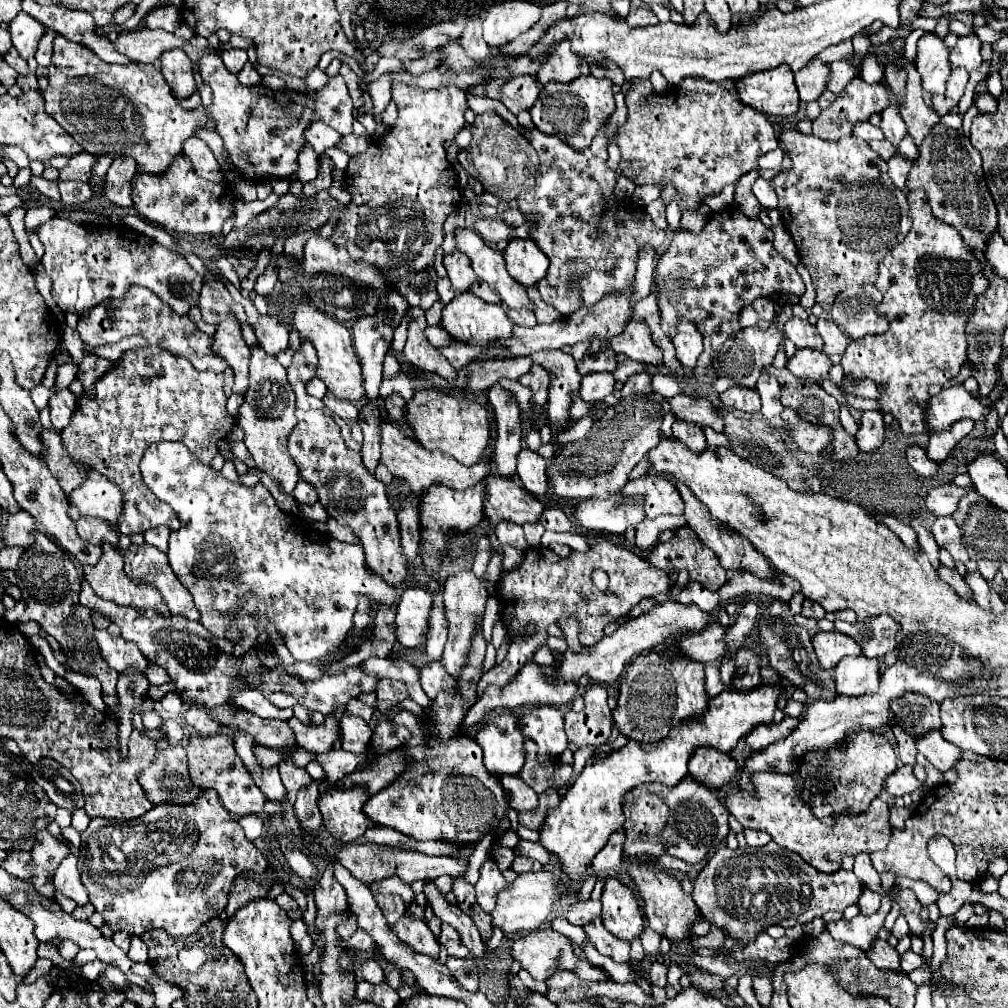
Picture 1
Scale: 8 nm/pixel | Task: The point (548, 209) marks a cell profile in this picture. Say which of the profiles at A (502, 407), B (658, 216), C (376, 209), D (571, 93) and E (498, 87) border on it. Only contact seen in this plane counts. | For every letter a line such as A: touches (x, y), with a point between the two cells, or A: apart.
A: apart
B: touches (654, 222)
C: touches (466, 101)
D: touches (566, 142)
E: touches (494, 99)

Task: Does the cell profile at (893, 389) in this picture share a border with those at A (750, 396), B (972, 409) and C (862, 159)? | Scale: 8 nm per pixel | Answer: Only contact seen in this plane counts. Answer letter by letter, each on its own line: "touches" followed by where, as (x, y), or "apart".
A: apart
B: touches (925, 415)
C: touches (902, 240)

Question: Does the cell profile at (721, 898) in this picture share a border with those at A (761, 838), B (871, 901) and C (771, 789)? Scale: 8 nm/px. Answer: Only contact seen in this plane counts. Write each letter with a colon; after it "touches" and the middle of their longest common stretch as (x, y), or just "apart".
A: touches (759, 846)
B: touches (860, 894)
C: touches (804, 859)

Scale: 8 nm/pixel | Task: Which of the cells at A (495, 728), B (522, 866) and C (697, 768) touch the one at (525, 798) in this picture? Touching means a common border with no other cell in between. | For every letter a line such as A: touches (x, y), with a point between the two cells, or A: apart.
A: touches (508, 773)
B: apart
C: apart

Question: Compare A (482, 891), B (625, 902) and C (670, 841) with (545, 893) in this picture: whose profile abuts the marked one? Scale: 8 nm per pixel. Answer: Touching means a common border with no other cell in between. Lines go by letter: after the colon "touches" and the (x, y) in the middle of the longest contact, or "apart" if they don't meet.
A: touches (496, 897)
B: apart
C: apart

